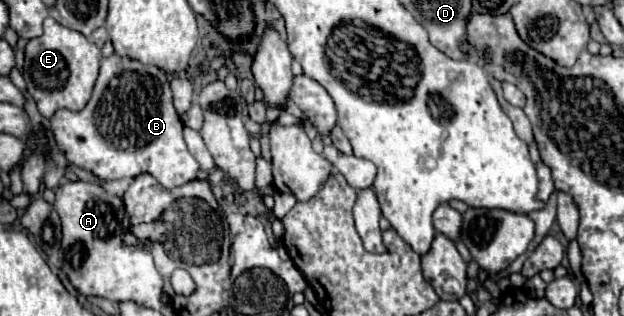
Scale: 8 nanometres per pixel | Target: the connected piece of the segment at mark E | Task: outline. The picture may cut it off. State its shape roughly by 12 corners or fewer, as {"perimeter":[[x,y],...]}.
{"perimeter":[[44,22],[26,44],[24,80],[44,118],[82,110],[100,50]]}

